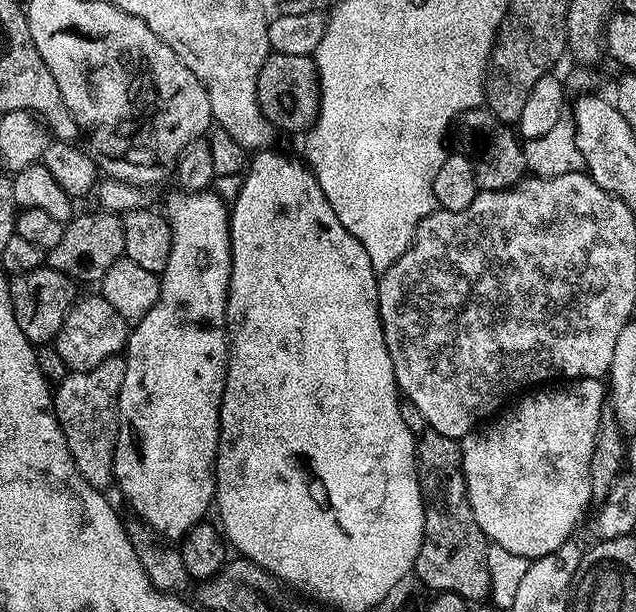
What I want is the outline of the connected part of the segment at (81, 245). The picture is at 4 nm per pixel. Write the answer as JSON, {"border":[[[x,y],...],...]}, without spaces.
{"border":[[[96,209],[89,215],[77,214],[68,220],[62,241],[54,245],[46,253],[47,266],[58,273],[68,276],[77,284],[99,284],[100,279],[124,255],[124,225],[119,214],[108,210]]]}

